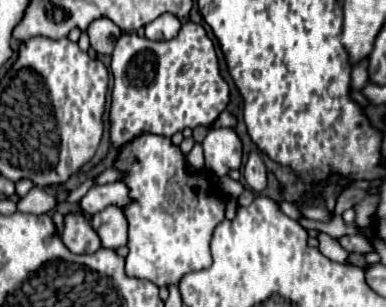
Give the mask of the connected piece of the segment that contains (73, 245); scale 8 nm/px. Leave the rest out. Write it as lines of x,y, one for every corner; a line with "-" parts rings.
82,211
64,215
62,241
72,253
94,253
102,247
98,233
90,227
90,219

